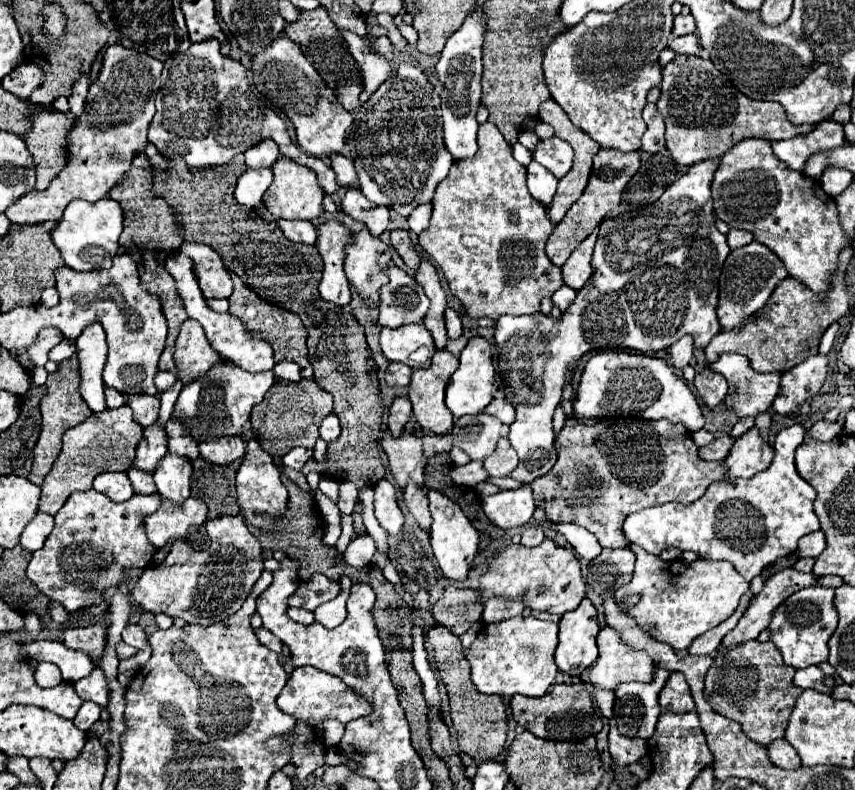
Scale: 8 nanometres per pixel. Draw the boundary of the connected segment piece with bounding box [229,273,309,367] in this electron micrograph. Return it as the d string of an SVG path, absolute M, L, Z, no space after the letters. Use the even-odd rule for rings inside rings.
M231 273L231 277L233 277L235 289L233 289L233 295L229 297L229 303L231 303L229 313L235 315L235 317L239 317L239 319L243 319L243 323L245 323L251 331L257 329L257 333L265 333L263 339L273 345L275 361L283 361L283 359L285 359L285 361L295 361L295 363L301 365L301 367L309 367L307 345L305 345L305 341L307 341L307 331L305 331L301 319L299 319L295 313L291 313L291 311L287 311L287 309L281 309L281 307L275 307L275 305L263 301L261 297L257 297L237 275Z

